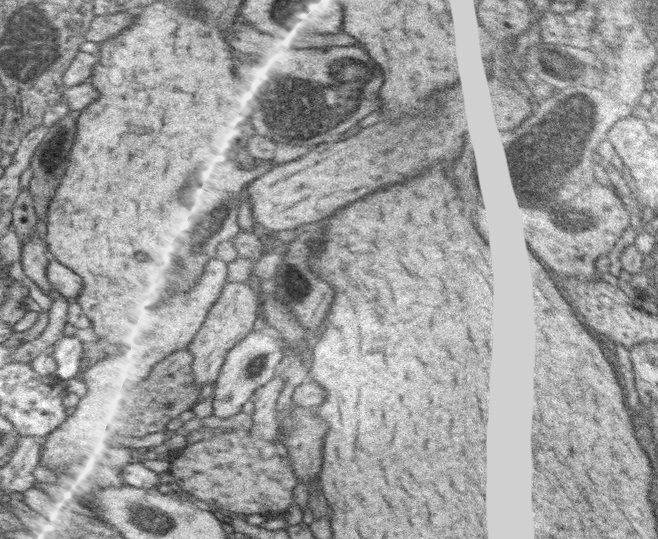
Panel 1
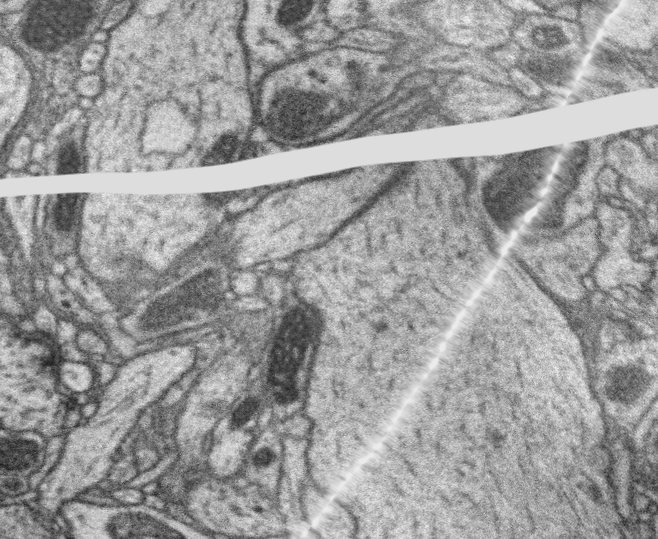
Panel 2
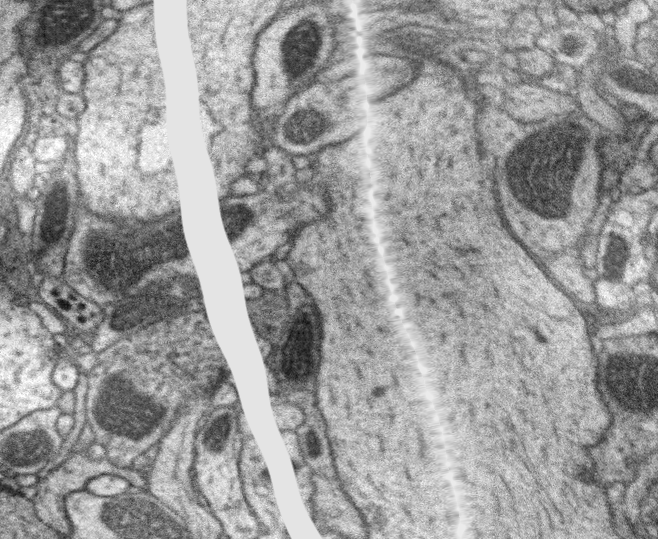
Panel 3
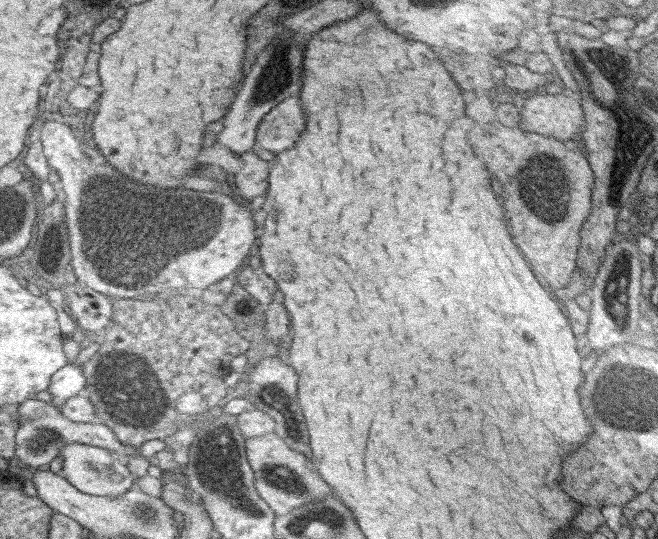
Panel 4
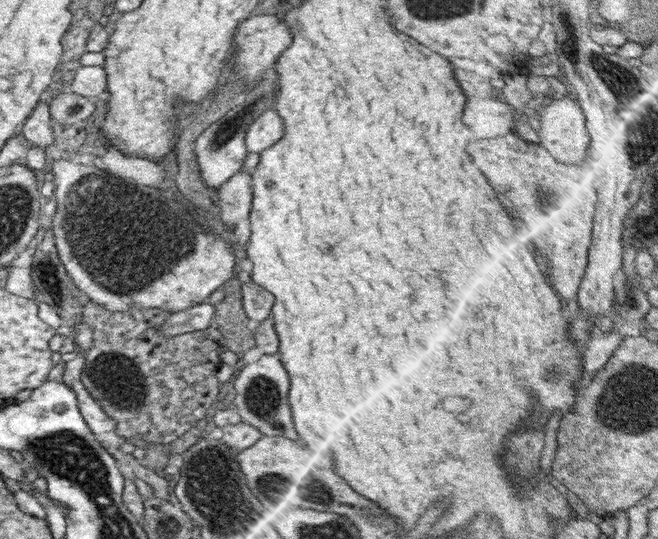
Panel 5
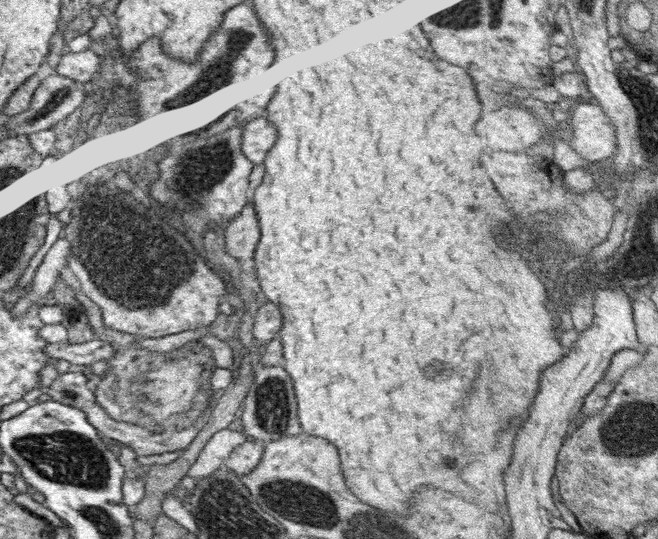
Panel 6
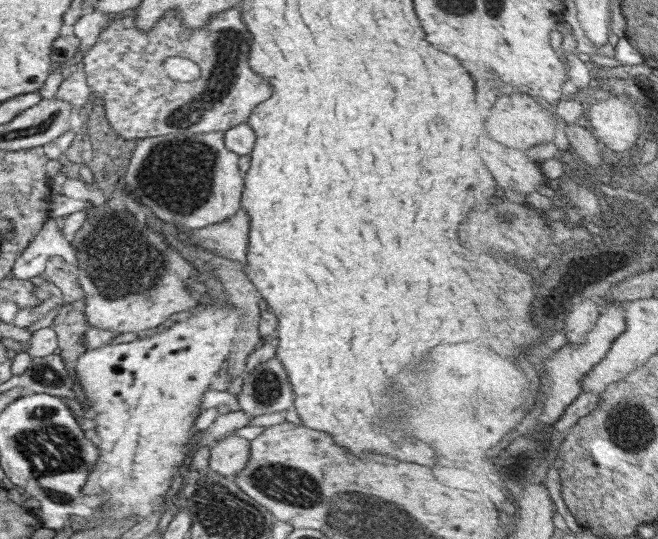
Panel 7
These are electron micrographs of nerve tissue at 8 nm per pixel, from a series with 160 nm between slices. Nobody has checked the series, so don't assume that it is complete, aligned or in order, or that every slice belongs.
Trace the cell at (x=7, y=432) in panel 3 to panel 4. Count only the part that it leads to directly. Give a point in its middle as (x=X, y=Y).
(x=43, y=432)

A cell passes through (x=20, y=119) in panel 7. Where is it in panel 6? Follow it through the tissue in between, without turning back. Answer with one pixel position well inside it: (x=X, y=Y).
(x=56, y=97)

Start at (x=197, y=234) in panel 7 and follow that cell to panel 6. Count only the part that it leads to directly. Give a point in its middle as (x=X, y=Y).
(x=241, y=236)

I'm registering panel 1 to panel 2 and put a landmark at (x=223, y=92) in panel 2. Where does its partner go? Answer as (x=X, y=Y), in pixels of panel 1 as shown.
(x=204, y=104)

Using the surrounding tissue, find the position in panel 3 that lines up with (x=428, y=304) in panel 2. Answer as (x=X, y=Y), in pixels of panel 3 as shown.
(x=435, y=273)

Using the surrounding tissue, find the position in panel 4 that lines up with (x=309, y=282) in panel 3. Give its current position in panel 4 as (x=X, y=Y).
(x=292, y=279)

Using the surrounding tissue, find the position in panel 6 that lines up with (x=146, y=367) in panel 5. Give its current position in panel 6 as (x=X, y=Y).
(x=157, y=377)

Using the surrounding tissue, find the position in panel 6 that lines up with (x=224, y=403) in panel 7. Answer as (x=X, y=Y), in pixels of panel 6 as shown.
(x=231, y=417)

